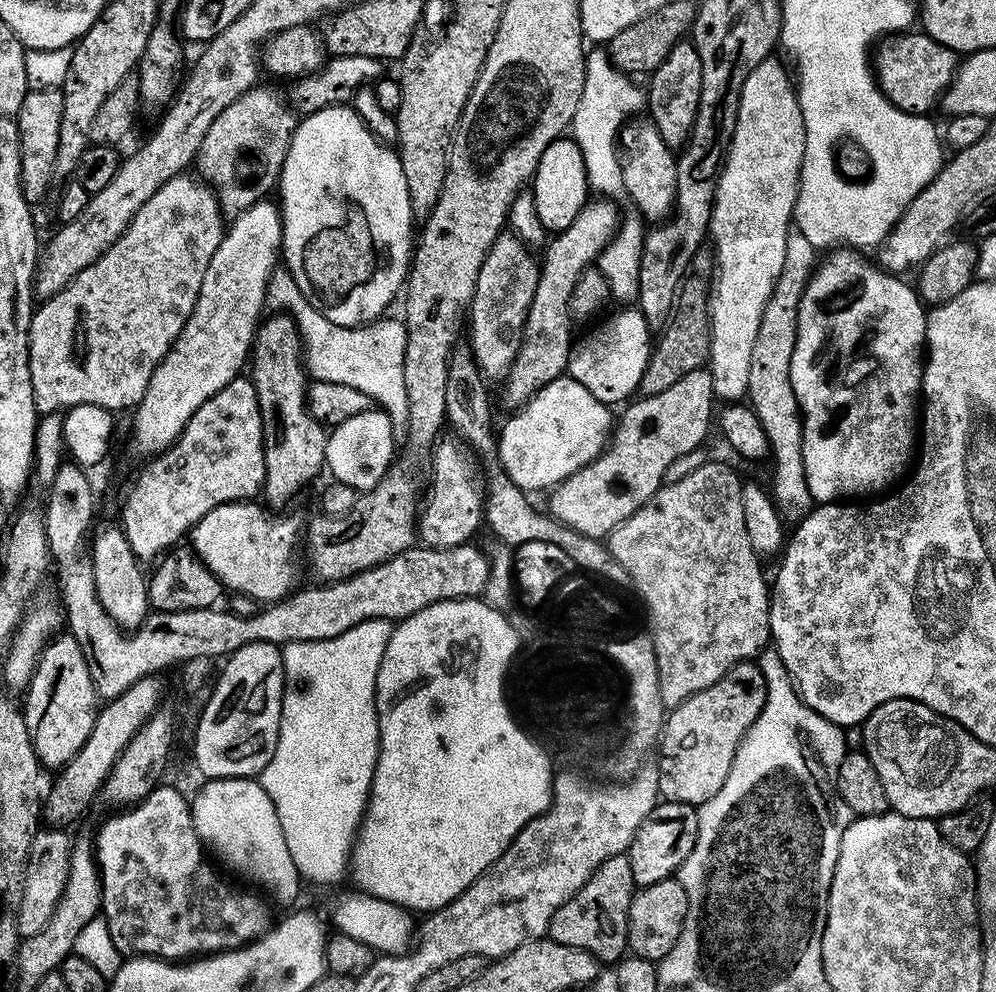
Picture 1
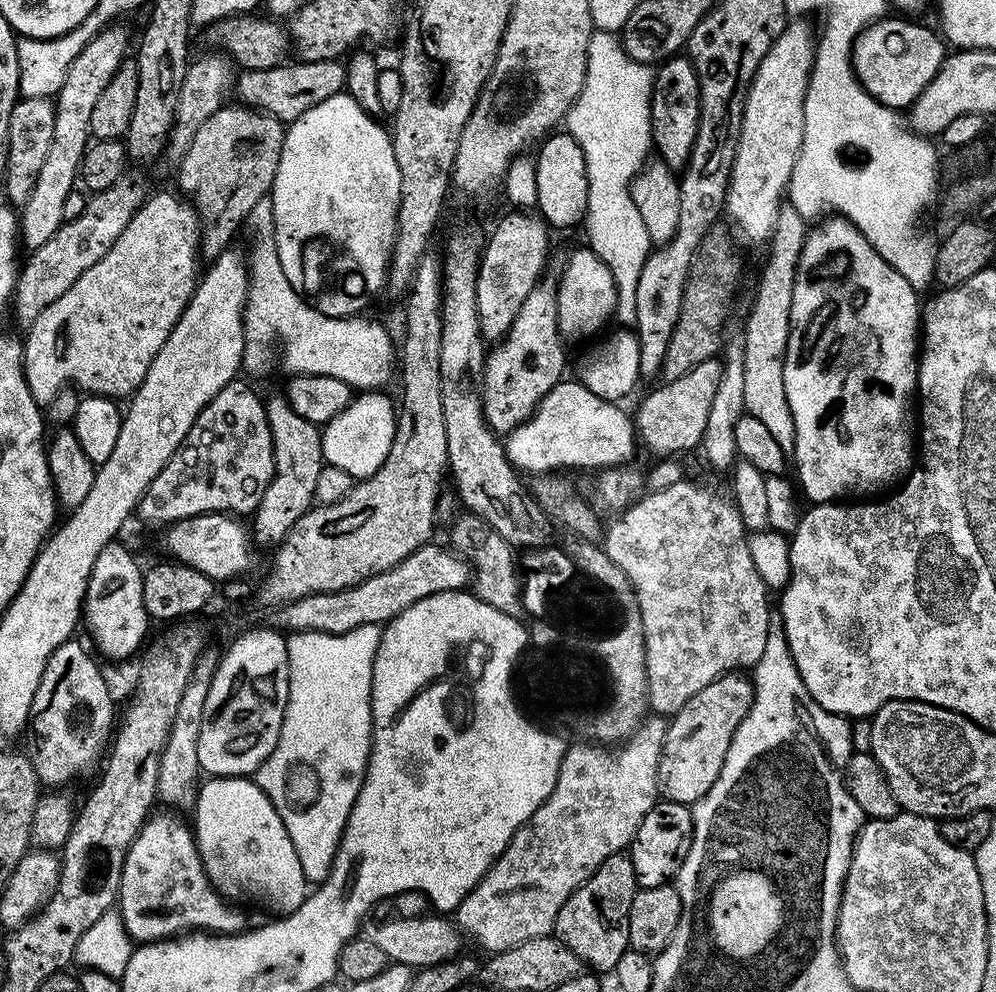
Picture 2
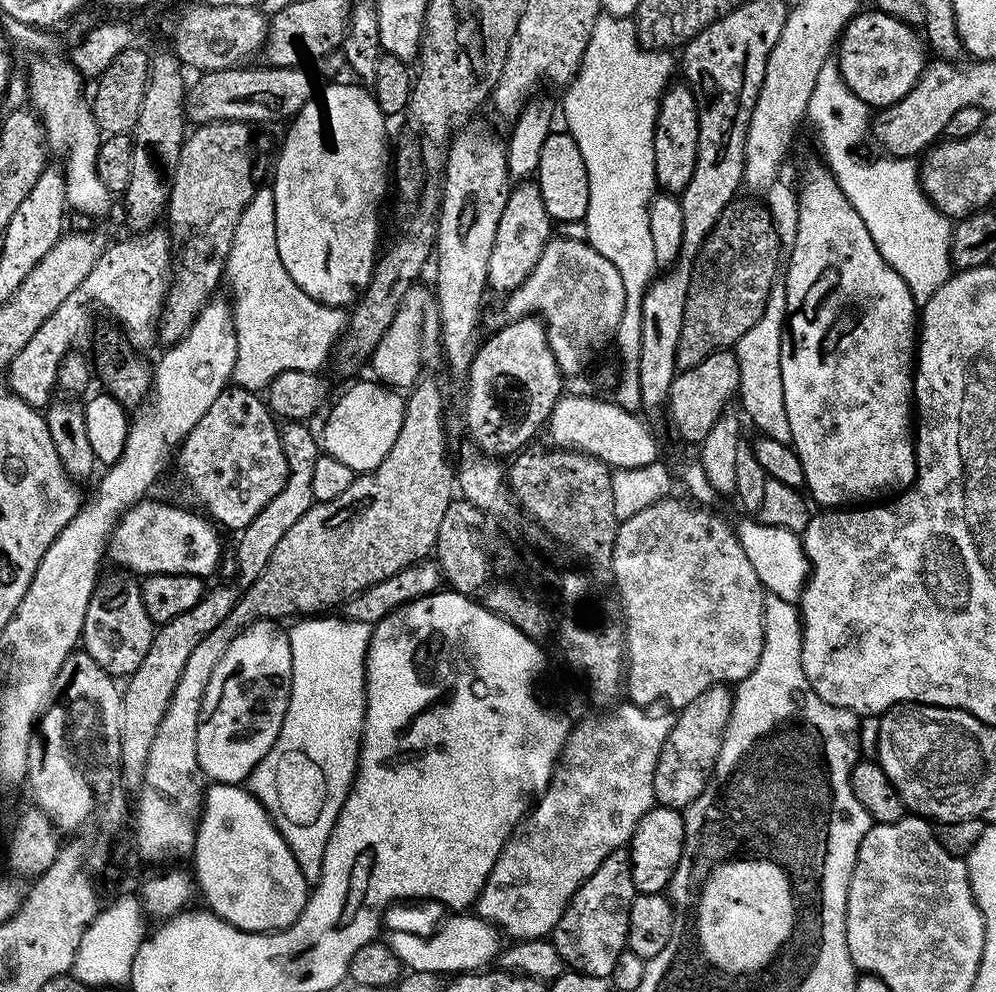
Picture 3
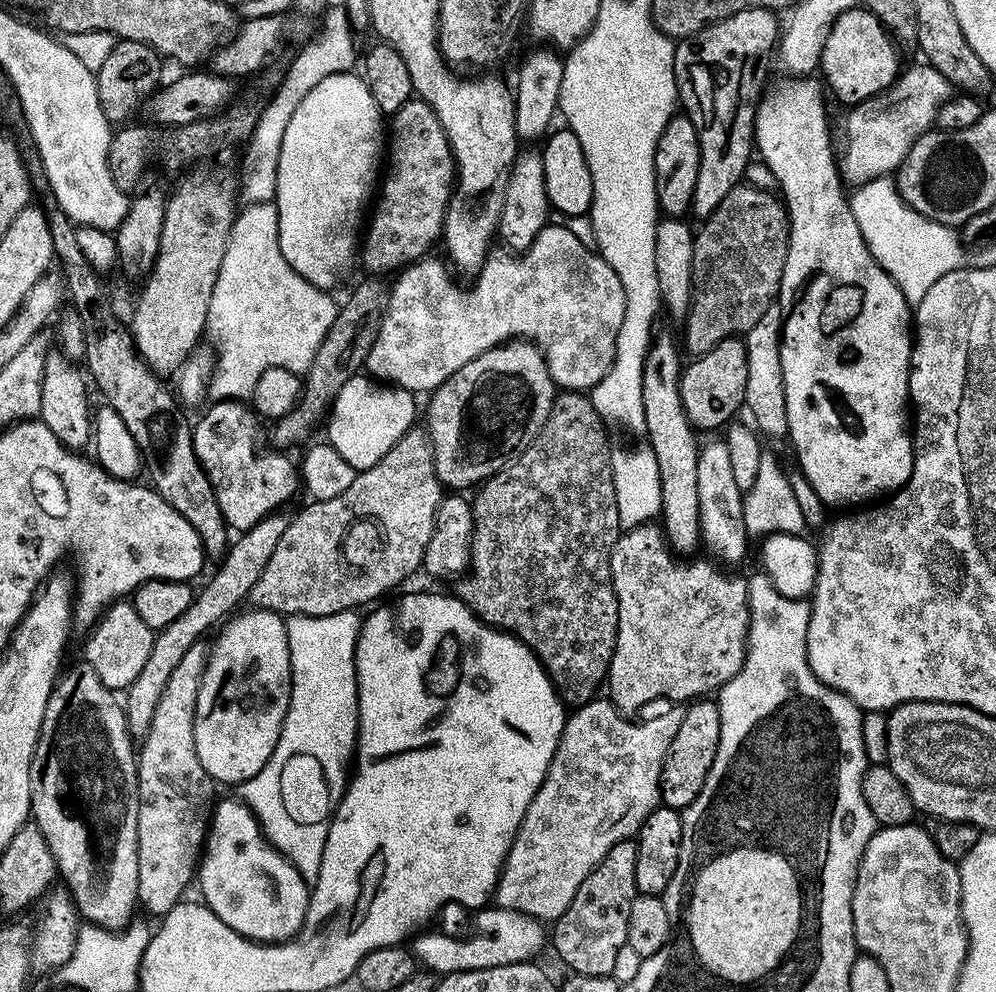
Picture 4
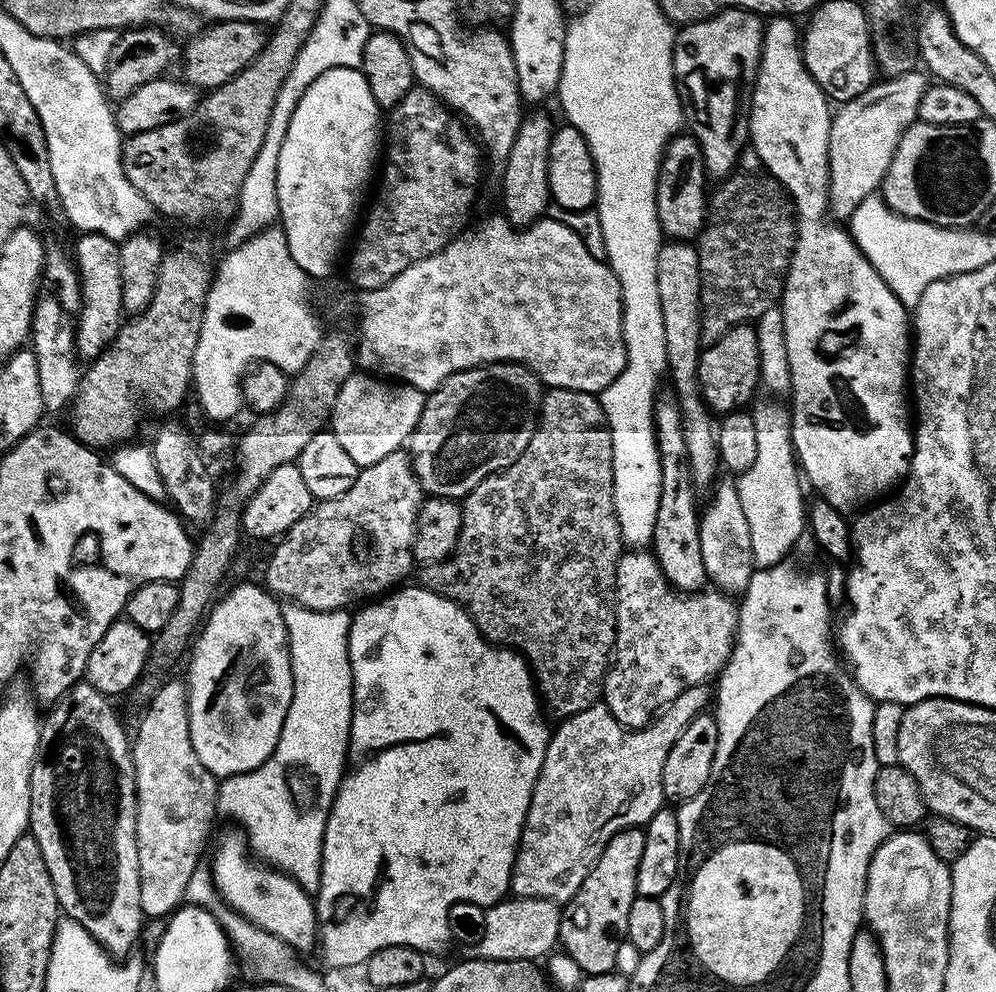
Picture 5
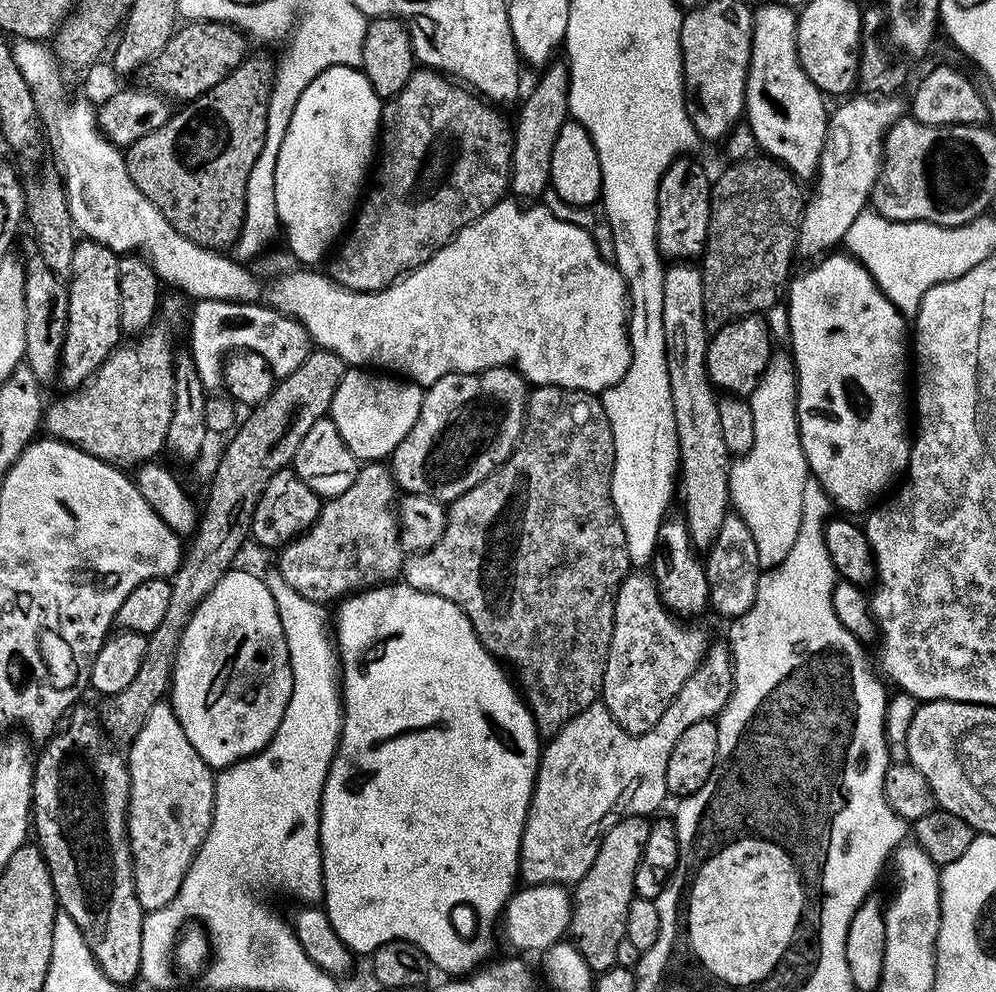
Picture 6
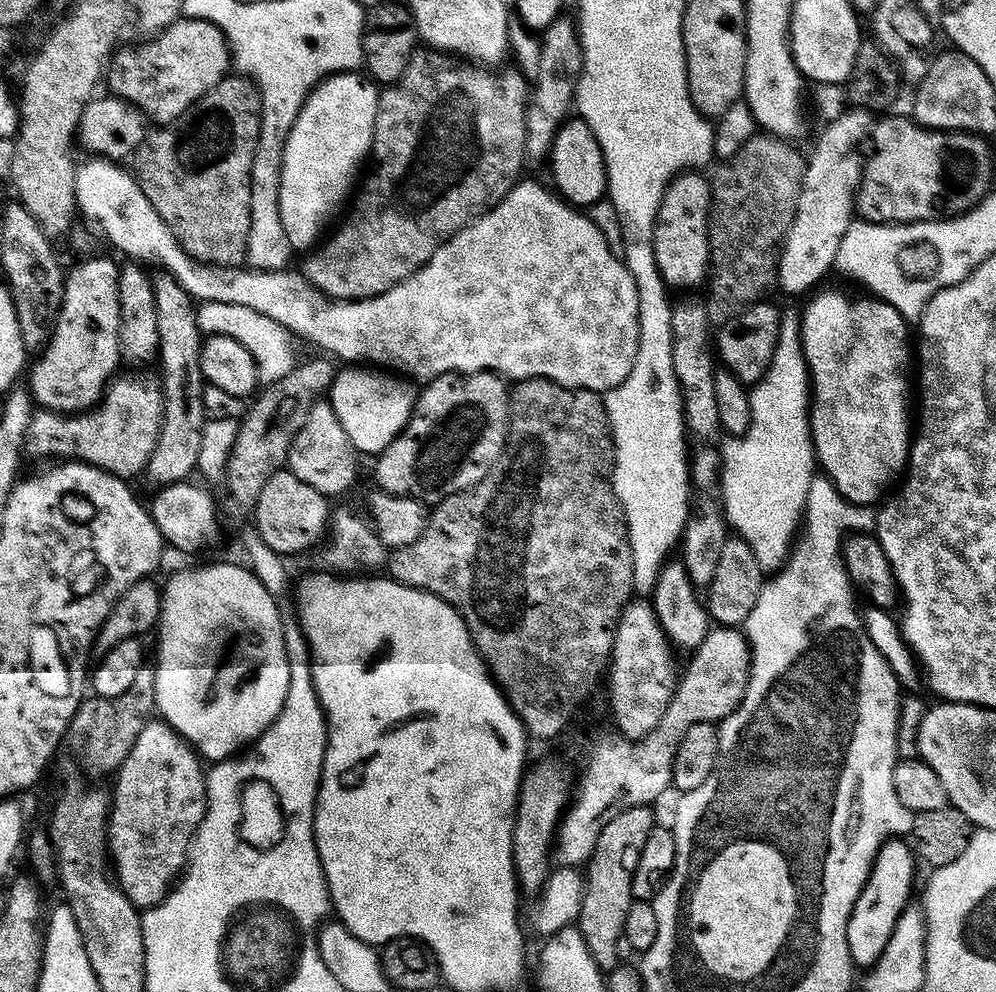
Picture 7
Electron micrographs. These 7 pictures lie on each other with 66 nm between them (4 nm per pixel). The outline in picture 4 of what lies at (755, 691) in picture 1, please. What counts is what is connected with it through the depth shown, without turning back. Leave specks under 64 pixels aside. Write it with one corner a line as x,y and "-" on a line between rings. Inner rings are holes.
697,698
684,708
682,727
678,734
674,734
670,750
666,750
660,775
660,804
663,807
683,810
692,805
706,782
706,774
710,774
710,766
714,766
714,754
718,754
722,722
719,703
715,699
708,699
712,698

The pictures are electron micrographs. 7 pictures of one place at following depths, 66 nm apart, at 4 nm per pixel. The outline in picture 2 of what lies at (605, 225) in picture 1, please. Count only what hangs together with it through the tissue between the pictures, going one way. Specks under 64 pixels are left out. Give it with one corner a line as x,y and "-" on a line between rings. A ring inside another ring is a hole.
541,279
522,302
518,318
510,326
504,339
487,353
484,361
484,419
497,434
509,434
531,419
550,389
562,380
564,372
564,347
566,341
560,334
556,309
555,279

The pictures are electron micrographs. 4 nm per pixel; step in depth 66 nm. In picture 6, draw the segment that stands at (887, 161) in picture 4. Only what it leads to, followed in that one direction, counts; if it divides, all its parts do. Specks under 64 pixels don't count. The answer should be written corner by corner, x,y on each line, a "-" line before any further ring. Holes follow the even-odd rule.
856,94
837,103
840,105
836,109
831,109
814,177
816,189
812,196
810,192
807,197
804,214
800,218
798,252
801,257
804,255
816,258
835,249
832,247
836,243
839,245
850,226
854,226
854,218
858,218
858,214
869,207
872,187
876,184
884,159
884,135
906,112
905,101
903,104
900,98
896,94
879,98

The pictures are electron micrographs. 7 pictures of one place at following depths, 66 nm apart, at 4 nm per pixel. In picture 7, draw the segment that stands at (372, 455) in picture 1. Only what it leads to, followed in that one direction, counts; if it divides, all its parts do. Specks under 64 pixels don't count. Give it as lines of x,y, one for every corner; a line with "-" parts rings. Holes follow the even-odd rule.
344,366
332,379
330,403
338,414
346,438
350,438
352,447
357,453
372,452
378,454
406,426
416,403
417,389
407,379
384,370
373,370
368,366
-
409,384
409,385
408,385

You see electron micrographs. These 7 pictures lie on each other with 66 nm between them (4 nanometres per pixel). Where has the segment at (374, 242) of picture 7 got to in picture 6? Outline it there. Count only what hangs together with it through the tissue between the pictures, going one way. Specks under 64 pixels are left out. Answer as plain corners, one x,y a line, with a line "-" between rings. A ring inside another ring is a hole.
420,66
413,71
410,82
406,82
406,86
402,86
402,90
398,90
398,94
383,105
380,113
382,151
379,153
378,163
374,168
376,185
373,188
371,185
367,189
366,195
363,197
358,211
355,213
354,223
339,245
339,248
341,247
340,253
336,257
334,257
335,255
331,257
331,260
333,260
330,275
333,280
338,281
341,286
348,288
351,292
380,292
382,289
388,288
391,284
395,284
401,276
407,276
418,265
425,264
457,232
461,232
466,225
477,220
483,212
489,212
499,200
505,199
506,193
510,188
508,172
512,169
512,138
514,132
510,127
509,121
507,124
492,108
495,107
489,101
477,95
477,93
469,90
467,87
461,86
459,83
453,82
449,77
441,73
433,72
431,68

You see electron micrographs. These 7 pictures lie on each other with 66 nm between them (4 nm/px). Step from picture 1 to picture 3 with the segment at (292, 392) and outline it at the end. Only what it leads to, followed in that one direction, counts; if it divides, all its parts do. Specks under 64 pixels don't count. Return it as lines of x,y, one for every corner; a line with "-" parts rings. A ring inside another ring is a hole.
288,422
279,429
288,471
286,482
278,490
278,494
274,494
274,498
270,498
270,502
266,502
266,506
262,506
262,510
254,514
250,526
239,529
240,541
236,544
236,555
234,555
237,564
234,580
236,584
240,583
240,586
254,583
258,574
266,570
266,562
270,562
270,554
274,554
274,546
282,542
282,534
286,534
286,530
290,530
290,526
294,526
294,522
298,522
298,518
302,518
302,514
306,514
306,510
310,510
313,506
314,462
321,456
322,448
318,443
317,433
315,436
307,428
308,426
304,422

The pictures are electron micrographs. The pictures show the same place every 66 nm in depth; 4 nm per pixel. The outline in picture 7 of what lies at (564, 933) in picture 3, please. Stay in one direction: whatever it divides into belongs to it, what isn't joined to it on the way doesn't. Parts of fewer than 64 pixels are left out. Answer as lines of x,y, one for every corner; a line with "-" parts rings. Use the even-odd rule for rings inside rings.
649,805
634,806
630,810
622,810
622,814
610,818
606,826
598,834
598,842
594,842
594,854
588,860
586,871
583,873
584,897
580,903
580,919
578,927
594,962
600,971
607,974
621,963
620,948
624,938
624,927
626,926
626,914
632,905
632,883
634,882
634,870
638,866
638,857
642,855
642,845
650,835
650,830
657,827
658,820
652,817
653,809

